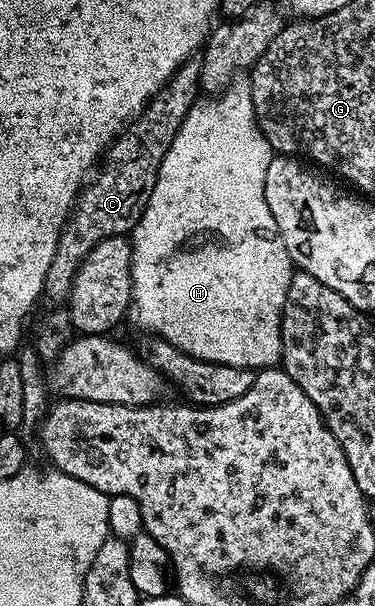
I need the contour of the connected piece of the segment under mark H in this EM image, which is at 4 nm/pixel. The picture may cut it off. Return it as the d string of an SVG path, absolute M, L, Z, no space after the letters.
M234 81L228 86L210 97L200 98L191 106L189 113L185 117L185 121L181 121L181 129L177 129L177 137L173 137L173 145L169 145L169 153L165 153L165 161L161 161L161 169L157 173L157 185L153 185L153 193L149 197L149 201L145 205L145 213L141 217L141 221L137 221L137 225L129 233L131 241L131 276L133 277L133 289L131 290L131 309L129 312L130 322L135 322L137 326L151 337L158 337L169 341L169 345L173 345L178 351L184 351L186 355L191 355L194 359L201 361L209 361L210 363L220 363L221 365L233 365L234 367L250 367L252 369L262 369L264 367L276 366L282 360L283 346L281 345L281 313L285 305L285 293L289 293L289 281L293 274L293 264L289 253L285 249L285 241L281 241L281 233L277 229L277 221L273 221L273 213L269 213L269 205L265 205L265 169L269 169L269 161L273 157L273 152L269 141L261 133L259 123L255 120L255 110L253 109L253 97L251 96L250 82Z

